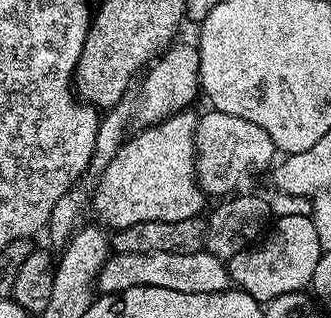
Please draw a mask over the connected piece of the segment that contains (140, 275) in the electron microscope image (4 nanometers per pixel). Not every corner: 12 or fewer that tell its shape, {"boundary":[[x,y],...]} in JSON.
{"boundary":[[194,254],[109,255],[96,288],[162,286],[182,294],[233,287],[228,265]]}

